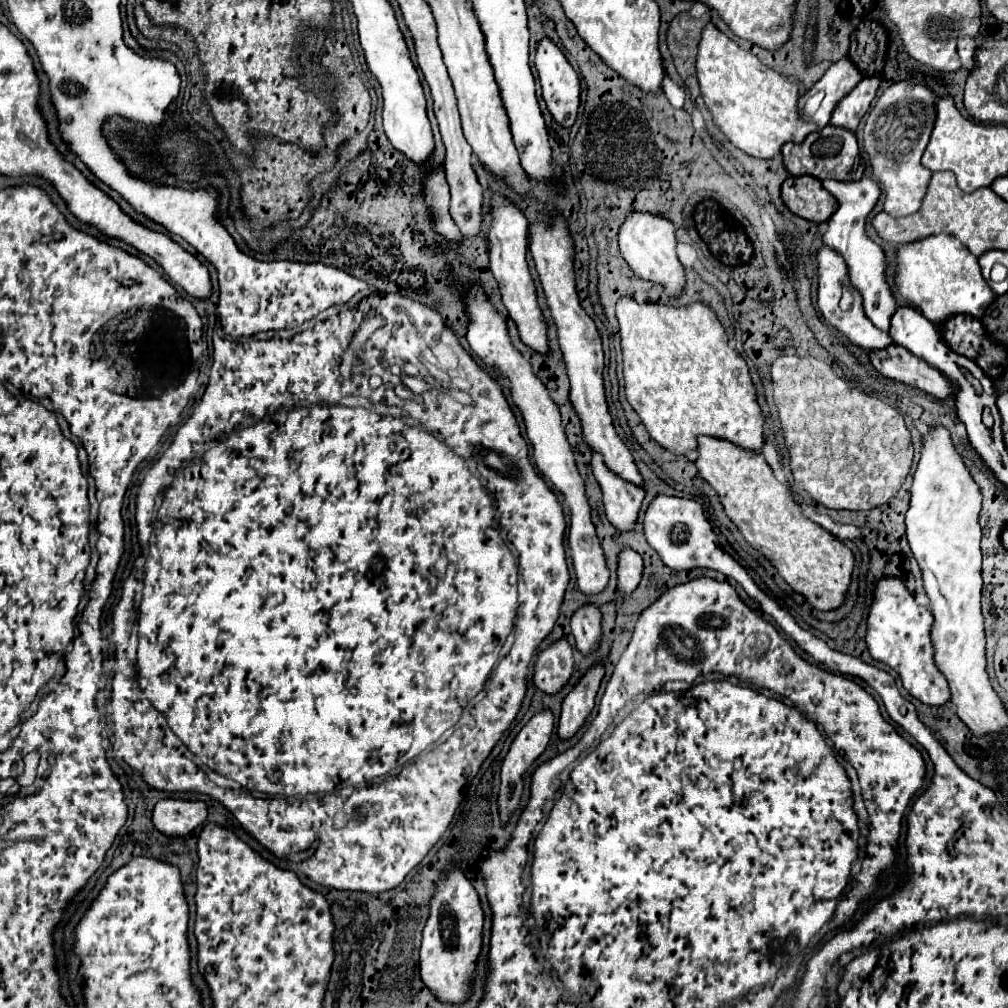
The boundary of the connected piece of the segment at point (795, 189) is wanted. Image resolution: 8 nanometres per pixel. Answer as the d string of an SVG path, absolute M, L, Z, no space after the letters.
M788 176L782 184L782 200L794 214L816 224L830 220L838 208L834 196L814 176Z

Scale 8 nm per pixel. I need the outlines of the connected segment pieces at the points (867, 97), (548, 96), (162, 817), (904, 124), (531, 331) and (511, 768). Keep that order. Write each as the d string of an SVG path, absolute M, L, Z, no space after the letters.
M866 76L854 90L850 90L834 108L830 124L856 130L862 116L868 112L870 102L876 96L876 90L882 82L882 76Z
M544 38L538 44L538 52L536 52L536 68L538 68L538 76L540 76L540 84L542 84L542 98L546 100L546 106L550 110L550 114L554 116L554 120L564 126L564 128L572 128L572 124L576 122L578 116L578 108L580 108L580 78L576 74L576 70L568 64L568 60L564 58L562 50L558 46L554 46L548 38Z
M160 800L154 808L152 822L154 828L164 836L188 836L200 824L206 822L206 804L204 802L186 802L186 800Z
M898 82L882 92L866 118L864 148L870 156L874 178L886 190L884 212L890 216L910 216L922 206L932 172L920 160L936 122L936 100L938 96L928 86Z
M494 198L494 208L492 208L492 224L490 224L490 270L494 272L494 278L500 286L502 292L502 302L508 308L510 318L516 322L518 326L518 334L520 340L530 346L532 350L548 356L550 354L550 342L548 342L548 326L542 314L542 308L538 304L538 296L536 296L536 288L534 288L534 280L532 274L528 270L528 262L526 262L526 250L528 250L528 222L526 216L512 206L510 202L506 202L504 198Z
M550 710L538 712L516 736L516 740L512 742L504 762L502 762L502 770L500 770L500 790L498 790L498 814L502 820L502 826L506 826L510 822L510 816L516 812L522 792L524 792L524 774L530 770L530 766L536 762L536 758L546 750L550 734L554 730L554 718Z

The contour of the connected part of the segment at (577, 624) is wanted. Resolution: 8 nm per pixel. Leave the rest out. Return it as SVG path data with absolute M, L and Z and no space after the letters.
M588 604L580 610L570 620L572 626L572 636L576 640L576 648L582 652L582 656L590 656L600 640L602 640L602 614L594 604Z

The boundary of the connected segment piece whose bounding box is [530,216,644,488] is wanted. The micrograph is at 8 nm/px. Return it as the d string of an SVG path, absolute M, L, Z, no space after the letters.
M556 216L552 226L546 226L544 222L538 222L530 228L530 252L536 262L536 270L548 300L548 306L552 310L552 316L558 326L558 338L560 346L564 352L564 360L568 364L568 376L570 376L570 400L572 406L582 422L582 432L584 432L584 442L590 446L592 452L602 454L604 464L608 466L610 472L620 476L622 480L644 488L644 478L640 470L634 464L634 456L626 448L626 444L618 438L612 416L608 412L606 404L606 394L604 394L604 384L602 384L602 372L604 372L604 354L602 354L602 342L598 336L598 330L594 326L594 320L584 312L584 308L578 302L576 286L574 286L574 242L570 236L570 230L566 222Z

